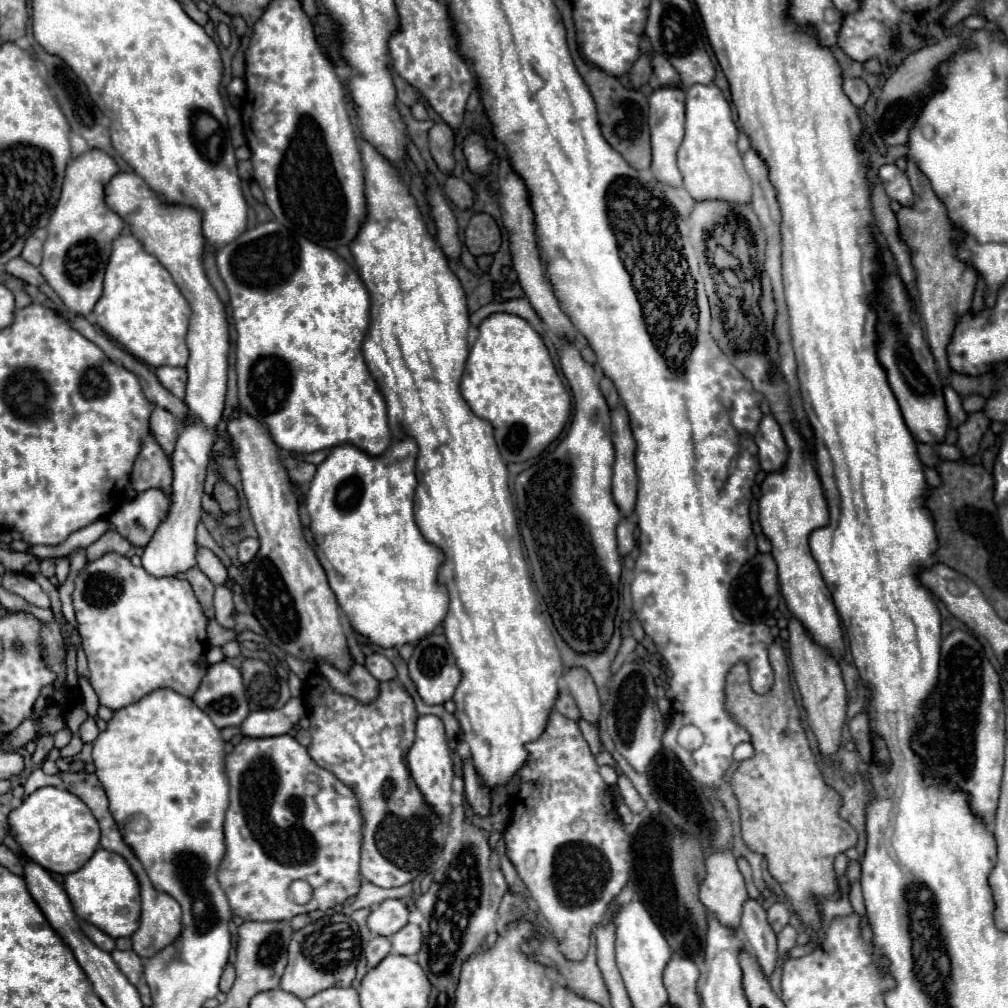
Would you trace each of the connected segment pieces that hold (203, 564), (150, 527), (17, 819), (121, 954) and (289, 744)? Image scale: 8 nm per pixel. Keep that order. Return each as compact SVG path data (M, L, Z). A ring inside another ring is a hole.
M198 549L196 553L198 559L198 569L214 583L214 585L224 585L224 581L228 579L228 571L222 565L222 561L210 551L210 549Z
M148 489L112 513L110 521L116 525L118 535L128 539L134 547L146 547L160 521L168 517L168 509L170 499L160 489Z
M58 787L36 789L36 793L28 795L20 807L10 811L8 823L14 833L14 841L22 847L26 857L46 871L60 875L68 875L84 867L100 845L100 827L92 811L76 795Z
M114 949L112 957L114 957L116 965L120 967L120 971L128 977L128 981L138 983L140 975L142 975L142 969L144 969L142 959L134 951L120 951L120 949Z
M292 735L266 739L242 737L242 741L226 755L226 777L230 779L230 807L224 821L226 855L220 861L218 881L230 901L234 915L244 921L288 921L294 915L314 909L330 909L354 897L360 889L360 845L362 817L354 791L338 781L336 775L318 767ZM304 879L312 885L314 895L306 905L290 901L288 887L292 881Z

